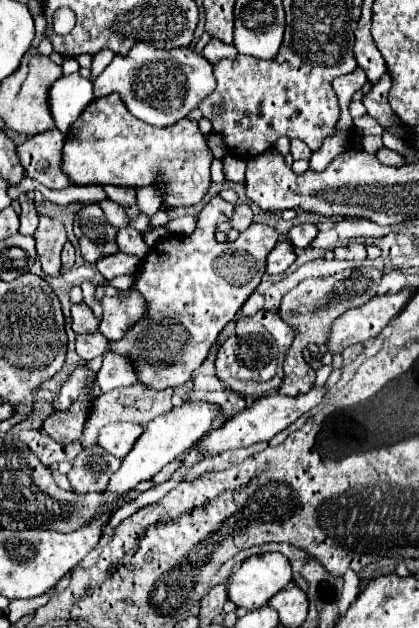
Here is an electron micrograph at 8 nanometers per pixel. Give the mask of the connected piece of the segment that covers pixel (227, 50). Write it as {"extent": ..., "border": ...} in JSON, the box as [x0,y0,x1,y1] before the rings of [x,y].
{"extent":[202,39,238,65],"border":[[[210,39],[210,43],[204,47],[204,53],[202,55],[214,65],[220,59],[234,59],[238,55],[238,51],[236,51],[234,45],[222,43],[220,39]]]}

